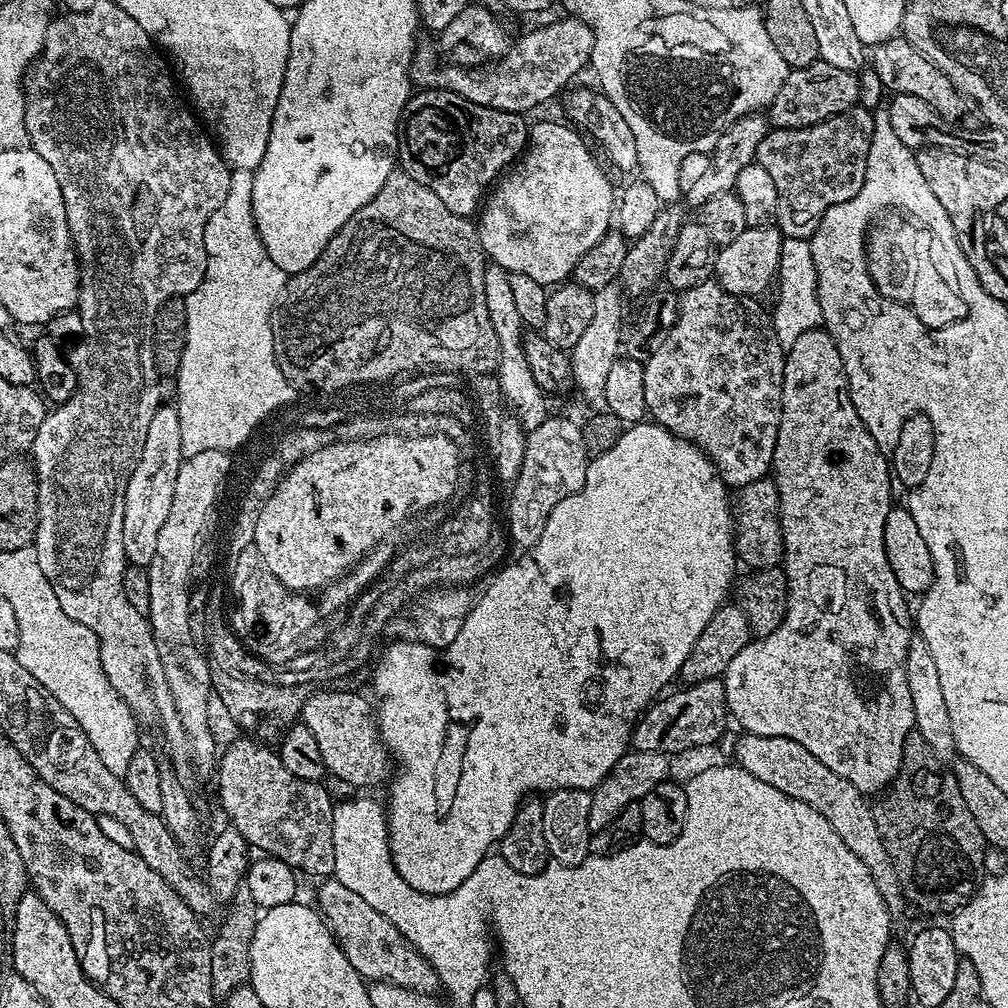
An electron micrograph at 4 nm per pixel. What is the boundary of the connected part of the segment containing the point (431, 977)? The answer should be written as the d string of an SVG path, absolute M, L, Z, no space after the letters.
M335 878L321 879L319 884L315 907L332 929L332 935L343 948L350 966L354 966L365 981L393 984L411 992L420 992L423 996L441 991L442 985L434 966L430 966L428 959L413 944L409 944L390 918L378 914L374 906L369 906L360 895L354 894L354 890L342 886L342 882Z

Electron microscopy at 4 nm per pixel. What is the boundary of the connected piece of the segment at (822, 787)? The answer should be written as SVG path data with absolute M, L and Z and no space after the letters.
M740 734L736 740L735 763L746 770L746 774L754 774L754 778L766 782L766 786L774 786L774 790L782 790L782 794L798 802L806 802L806 806L818 810L818 814L822 814L828 819L830 826L834 826L848 849L864 863L866 870L870 870L874 886L878 886L878 894L882 894L882 902L889 913L897 914L896 912L906 908L900 879L878 834L876 820L872 817L873 805L864 801L867 800L865 793L846 782L846 778L834 774L830 766L818 762L818 758L814 758L814 754L810 754L810 750L802 746L802 742L794 742L790 738Z

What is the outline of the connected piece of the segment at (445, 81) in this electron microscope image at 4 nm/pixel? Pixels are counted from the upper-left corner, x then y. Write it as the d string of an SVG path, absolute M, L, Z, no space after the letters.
M568 14L565 20L544 24L526 33L517 44L515 41L504 53L499 65L501 68L497 72L486 73L484 80L476 73L479 71L471 67L451 62L440 64L441 57L433 45L432 48L421 43L412 58L412 83L417 89L442 88L446 92L457 92L462 98L487 108L528 114L531 108L554 99L556 95L559 97L569 87L567 84L583 68L587 69L591 65L594 34L586 21L572 14Z

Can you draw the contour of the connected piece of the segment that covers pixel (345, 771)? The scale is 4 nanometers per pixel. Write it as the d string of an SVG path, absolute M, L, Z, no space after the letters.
M316 692L313 696L311 693L298 709L299 719L310 726L318 741L325 773L329 777L337 776L342 783L356 788L352 790L372 790L368 788L387 785L390 780L389 761L384 741L380 738L378 716L373 701L369 700L356 692Z

